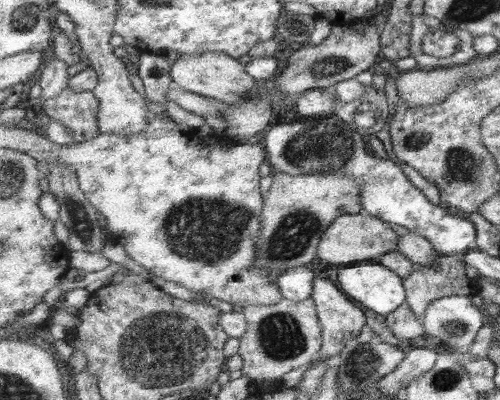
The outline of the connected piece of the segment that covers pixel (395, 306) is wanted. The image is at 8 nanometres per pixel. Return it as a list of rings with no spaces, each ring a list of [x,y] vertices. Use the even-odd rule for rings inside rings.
[[[367,260],[357,262],[357,265],[337,267],[337,269],[341,289],[349,297],[359,301],[367,310],[371,310],[375,314],[387,317],[399,310],[407,301],[408,291],[404,286],[405,279],[378,261]]]

